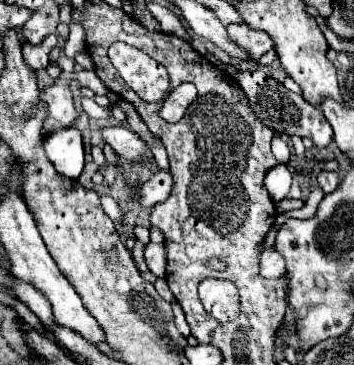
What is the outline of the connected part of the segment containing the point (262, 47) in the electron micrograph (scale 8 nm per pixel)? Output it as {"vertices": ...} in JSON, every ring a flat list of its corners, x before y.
{"vertices":[[230,24,228,28,228,38,240,46,254,62,260,60,262,54,266,54,272,48,272,40,266,32,254,32,248,28,248,24]]}

